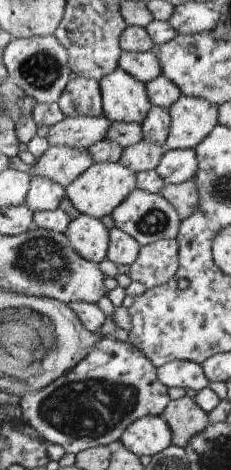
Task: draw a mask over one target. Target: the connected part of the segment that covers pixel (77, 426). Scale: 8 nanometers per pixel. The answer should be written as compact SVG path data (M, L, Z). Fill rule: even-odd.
M108 337L99 338L88 355L81 359L70 371L63 373L44 387L34 387L21 397L19 406L24 423L32 426L39 435L52 444L64 448L66 454L107 446L118 441L122 432L138 418L145 415L160 416L168 402L173 398L172 389L159 382L157 367L130 342L122 343Z

